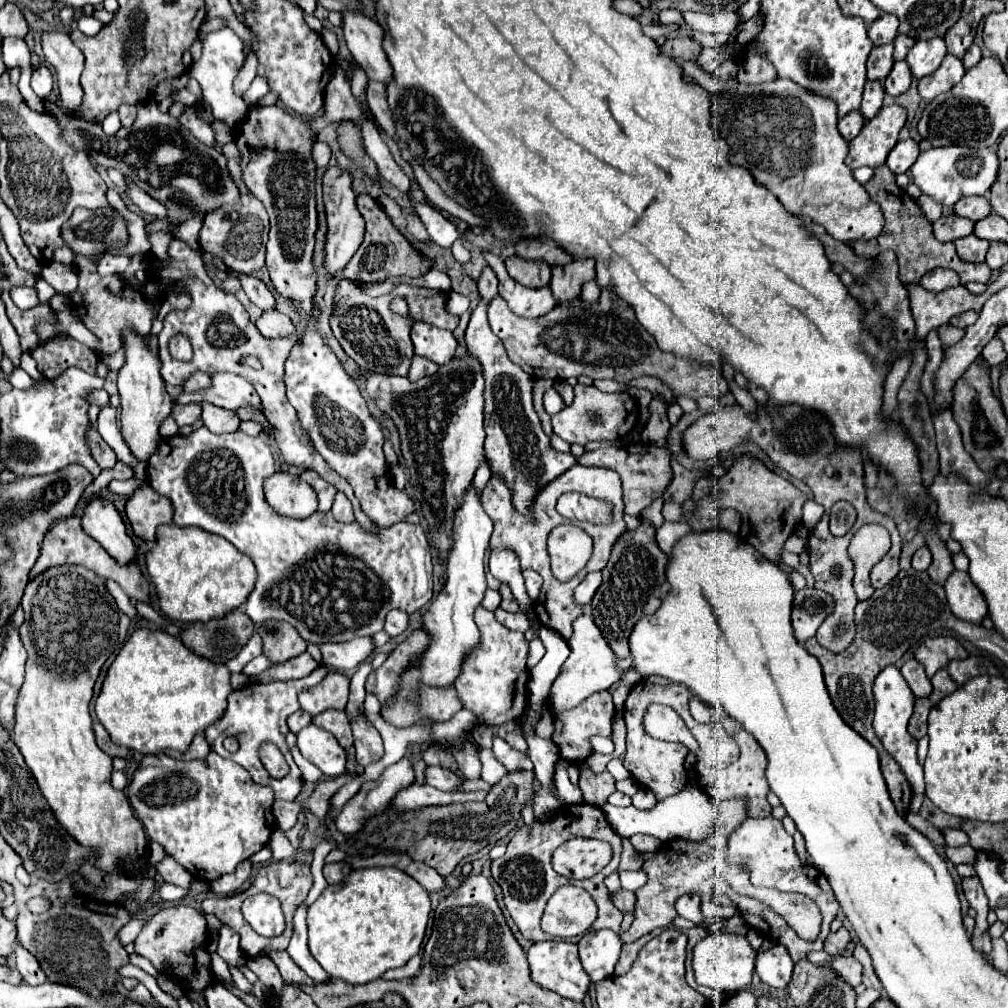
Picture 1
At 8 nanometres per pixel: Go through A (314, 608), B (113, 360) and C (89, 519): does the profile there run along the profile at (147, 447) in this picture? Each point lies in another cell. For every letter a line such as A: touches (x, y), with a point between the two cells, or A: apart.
A: touches (158, 450)
B: touches (125, 359)
C: apart

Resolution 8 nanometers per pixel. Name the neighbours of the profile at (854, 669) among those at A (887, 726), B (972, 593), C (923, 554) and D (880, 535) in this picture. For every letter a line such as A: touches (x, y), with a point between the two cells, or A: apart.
A: touches (877, 735)
B: touches (947, 603)
C: touches (919, 570)
D: touches (867, 598)

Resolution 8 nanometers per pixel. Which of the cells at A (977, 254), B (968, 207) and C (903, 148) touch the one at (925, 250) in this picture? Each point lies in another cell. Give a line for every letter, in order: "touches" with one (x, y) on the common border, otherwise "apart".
A: touches (962, 258)
B: apart
C: touches (889, 168)

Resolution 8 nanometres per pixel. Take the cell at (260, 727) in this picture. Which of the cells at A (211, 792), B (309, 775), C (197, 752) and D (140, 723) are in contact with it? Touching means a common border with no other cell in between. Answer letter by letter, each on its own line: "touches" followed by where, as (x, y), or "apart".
A: touches (246, 771)
B: touches (296, 764)
C: touches (207, 741)
D: touches (222, 712)

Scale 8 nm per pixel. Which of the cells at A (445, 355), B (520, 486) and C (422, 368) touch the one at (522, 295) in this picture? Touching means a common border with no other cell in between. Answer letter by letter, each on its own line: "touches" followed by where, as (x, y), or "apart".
A: apart
B: touches (496, 277)
C: apart

